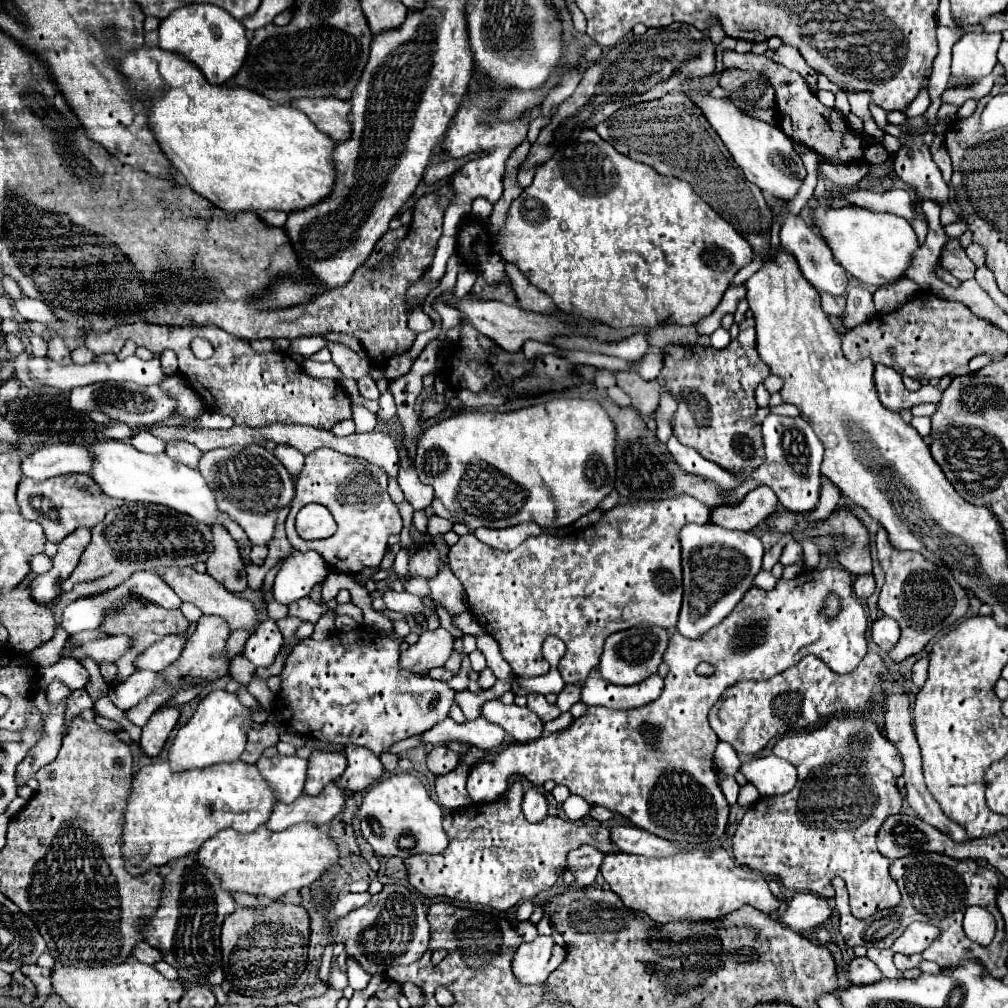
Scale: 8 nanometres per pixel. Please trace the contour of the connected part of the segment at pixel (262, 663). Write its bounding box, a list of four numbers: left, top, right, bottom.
[244,619,282,667]

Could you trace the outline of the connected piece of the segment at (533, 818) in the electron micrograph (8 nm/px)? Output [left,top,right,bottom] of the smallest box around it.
[522,789,548,823]

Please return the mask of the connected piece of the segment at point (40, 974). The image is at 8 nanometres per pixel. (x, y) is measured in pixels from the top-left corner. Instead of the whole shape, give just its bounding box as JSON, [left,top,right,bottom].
[20,965,54,1005]

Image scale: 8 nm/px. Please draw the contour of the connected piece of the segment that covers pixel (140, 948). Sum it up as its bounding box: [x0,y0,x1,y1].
[130,941,162,965]

